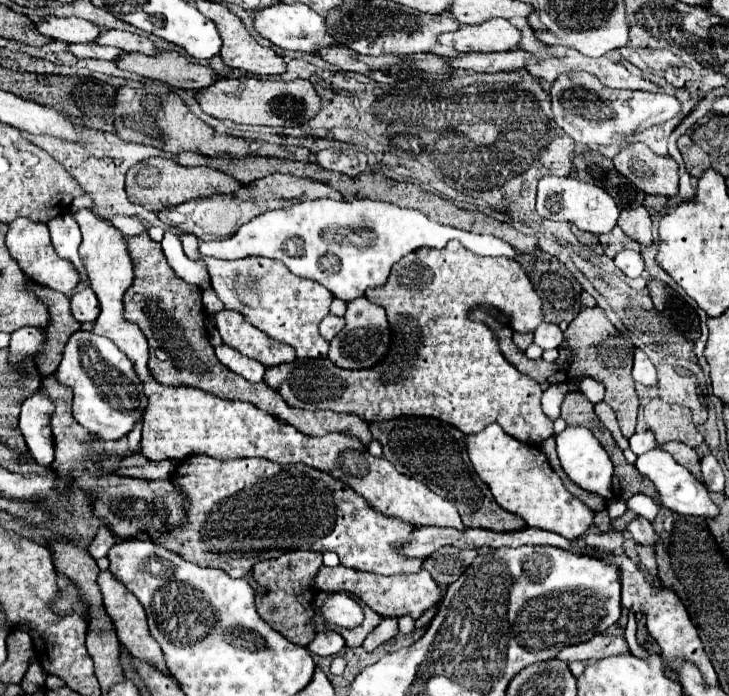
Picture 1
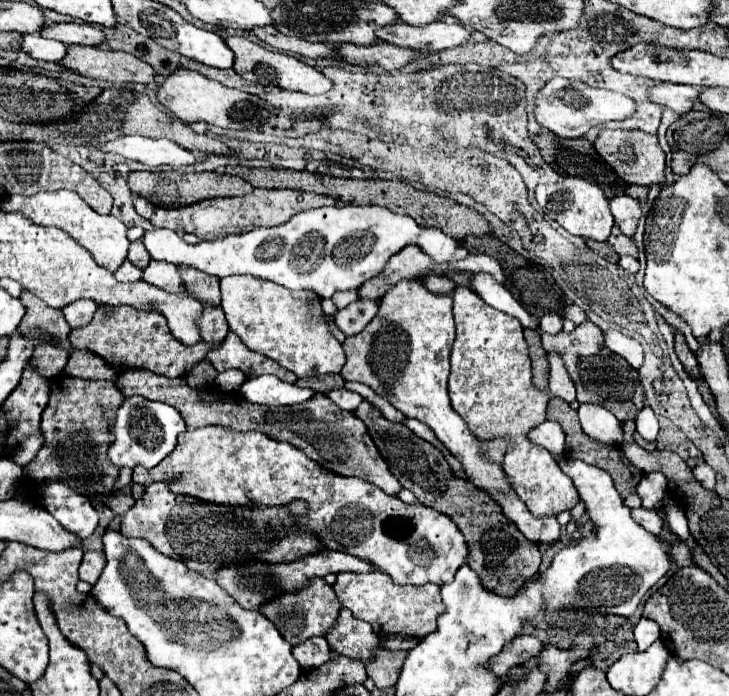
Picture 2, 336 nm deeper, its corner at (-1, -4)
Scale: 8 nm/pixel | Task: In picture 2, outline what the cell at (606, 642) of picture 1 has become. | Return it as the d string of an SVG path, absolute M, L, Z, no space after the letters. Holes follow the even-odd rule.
M527 634L517 636L513 642L509 642L509 644L503 648L503 652L501 652L499 656L495 656L495 658L491 660L491 670L493 670L499 678L505 680L511 668L521 666L521 664L525 664L527 660L535 658L535 656L543 650L543 646L545 646L545 644L543 644L539 638L535 638L535 636L527 636Z

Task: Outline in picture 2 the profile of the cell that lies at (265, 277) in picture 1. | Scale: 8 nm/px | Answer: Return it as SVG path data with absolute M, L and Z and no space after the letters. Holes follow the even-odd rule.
M227 276L221 278L221 308L227 316L229 328L243 340L243 344L295 372L297 376L315 376L327 372L341 372L345 354L341 342L331 334L325 312L321 310L321 298L311 290L287 290L275 282L263 282L251 276Z

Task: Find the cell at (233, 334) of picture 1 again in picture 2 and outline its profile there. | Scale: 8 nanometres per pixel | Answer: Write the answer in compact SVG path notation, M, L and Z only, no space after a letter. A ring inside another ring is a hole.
M229 332L227 338L223 340L221 348L213 348L207 352L207 360L211 362L211 366L217 372L229 370L229 368L237 368L241 370L247 378L253 376L261 376L261 374L273 374L277 378L281 378L283 382L297 382L297 376L289 370L285 370L283 366L279 366L275 360L269 360L267 356L249 350L247 346L243 346L241 338L235 332Z

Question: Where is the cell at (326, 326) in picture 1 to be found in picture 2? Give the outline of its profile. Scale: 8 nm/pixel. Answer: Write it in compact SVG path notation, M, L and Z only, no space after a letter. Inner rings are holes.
M357 300L353 304L349 304L347 308L339 310L333 320L337 324L337 328L345 334L345 336L353 336L357 332L361 332L371 318L377 314L379 304L373 300Z

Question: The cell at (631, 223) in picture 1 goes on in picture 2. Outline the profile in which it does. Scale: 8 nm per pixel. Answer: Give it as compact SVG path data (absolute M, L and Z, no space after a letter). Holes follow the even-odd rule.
M615 196L609 202L609 206L611 206L611 214L615 218L615 224L623 230L623 234L633 238L637 224L639 224L639 218L643 216L639 202L631 196Z

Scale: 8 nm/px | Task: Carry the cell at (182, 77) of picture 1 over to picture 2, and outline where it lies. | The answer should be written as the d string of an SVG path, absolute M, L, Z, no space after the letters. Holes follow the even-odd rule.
M71 46L61 64L69 70L97 80L143 84L161 82L153 66L147 66L147 62L129 52L115 52L93 46Z

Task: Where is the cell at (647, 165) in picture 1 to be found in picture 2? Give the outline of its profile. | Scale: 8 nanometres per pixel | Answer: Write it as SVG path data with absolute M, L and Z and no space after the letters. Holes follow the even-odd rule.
M601 130L595 140L599 156L627 182L627 184L665 184L665 154L657 142L657 136L641 130Z

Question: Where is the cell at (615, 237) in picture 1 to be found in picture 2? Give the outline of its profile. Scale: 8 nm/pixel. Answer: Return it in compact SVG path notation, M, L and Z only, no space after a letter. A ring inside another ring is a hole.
M617 224L613 226L613 230L611 230L611 236L609 236L609 240L607 240L607 242L609 242L609 244L615 248L615 252L617 252L619 256L623 256L623 254L637 256L637 246L635 246L635 242L633 242L631 238L623 236Z

